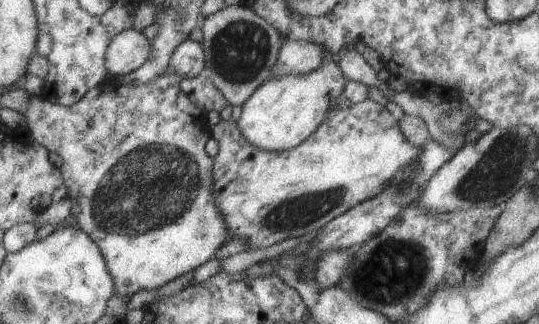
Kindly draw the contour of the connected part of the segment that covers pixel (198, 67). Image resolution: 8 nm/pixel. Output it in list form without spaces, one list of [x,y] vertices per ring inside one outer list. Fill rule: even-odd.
[[[184,39],[172,51],[168,68],[181,77],[188,78],[204,73],[205,54],[201,42]]]

